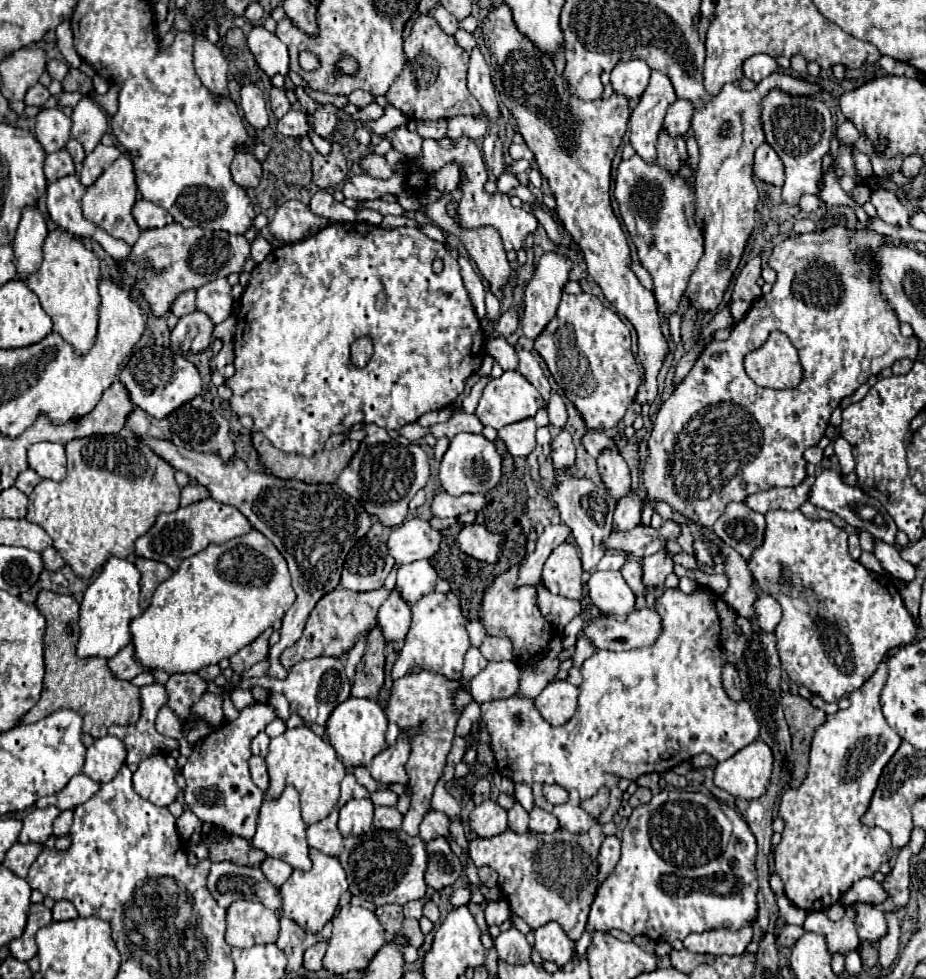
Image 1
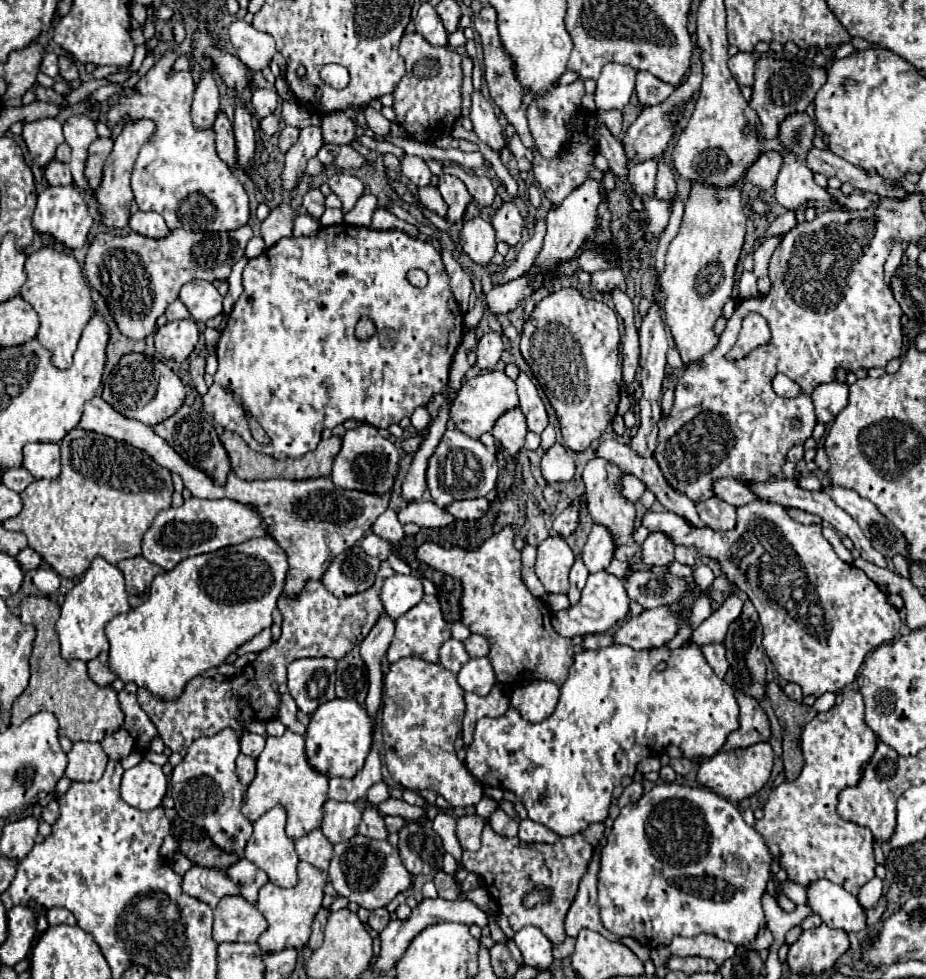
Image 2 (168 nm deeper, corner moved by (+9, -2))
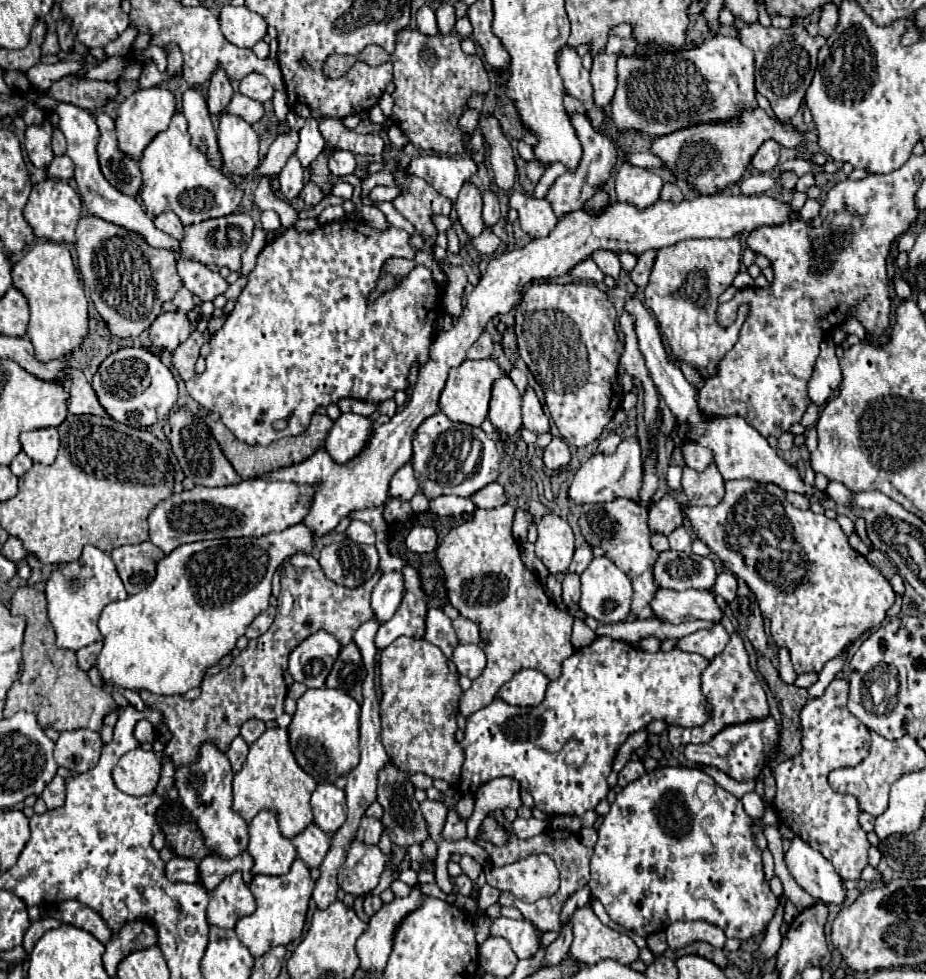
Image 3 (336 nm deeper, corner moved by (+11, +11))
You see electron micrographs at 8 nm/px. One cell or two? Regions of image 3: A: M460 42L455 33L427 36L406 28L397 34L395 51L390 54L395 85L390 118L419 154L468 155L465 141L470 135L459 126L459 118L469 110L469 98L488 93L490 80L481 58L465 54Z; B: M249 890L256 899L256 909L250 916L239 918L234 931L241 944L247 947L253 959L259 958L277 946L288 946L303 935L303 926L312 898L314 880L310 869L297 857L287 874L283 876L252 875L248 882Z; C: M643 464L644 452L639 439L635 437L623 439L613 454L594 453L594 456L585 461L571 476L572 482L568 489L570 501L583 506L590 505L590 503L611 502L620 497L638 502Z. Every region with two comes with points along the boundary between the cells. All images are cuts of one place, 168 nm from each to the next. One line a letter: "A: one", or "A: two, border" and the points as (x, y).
A: one
B: one
C: one

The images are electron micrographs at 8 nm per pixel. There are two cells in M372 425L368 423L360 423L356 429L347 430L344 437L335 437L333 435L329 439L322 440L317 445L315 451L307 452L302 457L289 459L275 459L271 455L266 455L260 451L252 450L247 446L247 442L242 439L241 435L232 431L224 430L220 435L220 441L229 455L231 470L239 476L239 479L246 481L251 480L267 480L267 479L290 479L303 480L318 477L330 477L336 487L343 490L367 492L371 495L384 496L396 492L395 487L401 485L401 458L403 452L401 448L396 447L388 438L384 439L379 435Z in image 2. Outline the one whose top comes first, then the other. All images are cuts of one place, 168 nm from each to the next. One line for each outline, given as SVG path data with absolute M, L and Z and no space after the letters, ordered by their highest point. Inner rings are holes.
M360 423L356 429L347 430L342 438L341 451L335 456L332 466L330 479L336 487L343 490L367 492L371 495L384 496L396 492L395 487L401 485L401 458L403 452L401 448L396 447L388 438L384 439L379 435L372 425L368 423Z
M229 430L222 432L220 441L222 441L223 447L225 447L229 455L231 470L236 473L236 476L239 476L239 479L246 481L276 478L303 480L330 477L335 456L341 451L342 447L342 437L335 437L335 435L333 435L329 439L320 441L315 451L307 452L305 455L302 455L302 457L275 459L271 457L271 455L252 450L251 447L247 446L247 442L242 439L241 435Z

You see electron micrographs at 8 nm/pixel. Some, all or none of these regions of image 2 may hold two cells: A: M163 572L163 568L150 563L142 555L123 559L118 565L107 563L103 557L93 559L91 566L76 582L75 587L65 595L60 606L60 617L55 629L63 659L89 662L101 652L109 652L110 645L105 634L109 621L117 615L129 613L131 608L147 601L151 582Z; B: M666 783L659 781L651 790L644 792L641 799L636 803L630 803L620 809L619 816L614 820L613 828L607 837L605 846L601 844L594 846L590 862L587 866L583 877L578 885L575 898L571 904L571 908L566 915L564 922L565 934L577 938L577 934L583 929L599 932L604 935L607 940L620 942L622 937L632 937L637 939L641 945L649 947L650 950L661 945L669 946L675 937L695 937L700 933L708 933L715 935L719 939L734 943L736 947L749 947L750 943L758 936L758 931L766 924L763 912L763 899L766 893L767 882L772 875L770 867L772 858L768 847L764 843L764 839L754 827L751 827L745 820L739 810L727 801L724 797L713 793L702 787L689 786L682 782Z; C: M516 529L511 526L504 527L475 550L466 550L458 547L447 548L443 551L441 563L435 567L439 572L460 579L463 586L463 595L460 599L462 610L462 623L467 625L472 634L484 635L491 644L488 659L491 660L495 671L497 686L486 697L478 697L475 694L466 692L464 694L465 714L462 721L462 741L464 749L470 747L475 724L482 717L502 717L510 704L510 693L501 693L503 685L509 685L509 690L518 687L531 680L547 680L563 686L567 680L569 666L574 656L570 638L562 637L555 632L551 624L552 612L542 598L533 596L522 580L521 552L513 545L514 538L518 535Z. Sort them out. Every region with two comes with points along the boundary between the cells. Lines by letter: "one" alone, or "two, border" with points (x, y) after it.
A: two, border (117, 565), (122, 572), (128, 602), (132, 607)
B: two, border (603, 847), (599, 855), (596, 905), (600, 922), (610, 932), (620, 937)
C: one

